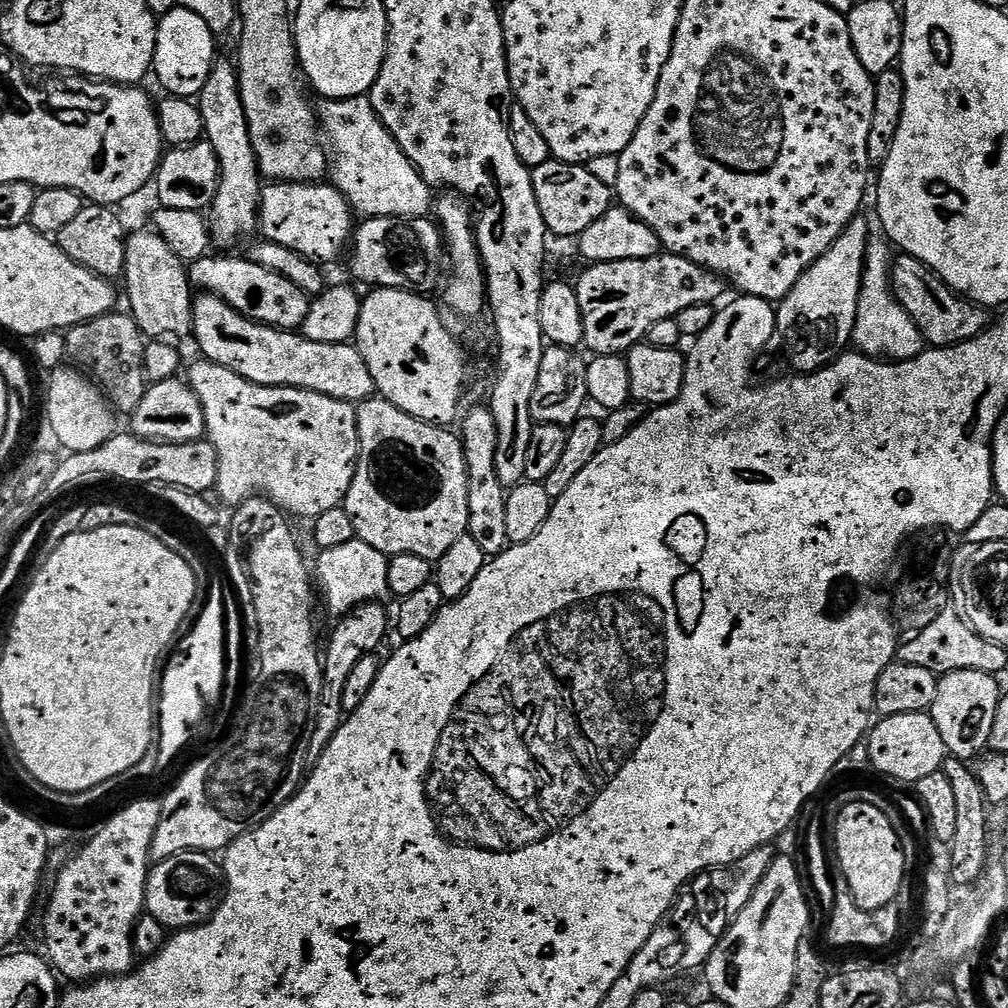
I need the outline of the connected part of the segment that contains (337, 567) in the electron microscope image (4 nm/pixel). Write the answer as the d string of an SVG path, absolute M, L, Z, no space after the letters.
M359 538L351 540L344 546L334 546L323 549L318 555L318 562L314 564L320 576L320 584L326 594L329 610L333 617L340 617L345 612L351 612L358 605L377 601L380 596L386 596L389 578L389 557L384 552L374 549L369 543Z

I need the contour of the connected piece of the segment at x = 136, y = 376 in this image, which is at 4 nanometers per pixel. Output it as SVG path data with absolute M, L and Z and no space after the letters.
M113 311L107 316L99 316L88 320L85 324L78 324L66 332L66 352L73 365L79 366L102 389L104 396L110 401L111 407L117 413L130 414L142 402L144 391L148 388L149 381L144 373L144 347L146 337L136 325L131 315Z

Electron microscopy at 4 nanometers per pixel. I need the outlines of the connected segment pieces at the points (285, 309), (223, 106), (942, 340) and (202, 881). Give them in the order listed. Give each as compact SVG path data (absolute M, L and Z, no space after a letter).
M209 254L200 260L191 261L188 278L197 289L222 298L234 310L238 310L246 318L256 320L260 324L269 324L272 328L296 330L303 325L310 297L294 282L282 278L277 272L266 270L253 264L247 258L235 260L232 254Z
M222 58L215 61L212 72L198 95L198 107L204 119L206 141L213 147L220 166L217 196L210 207L212 239L217 245L224 247L221 249L228 250L231 249L228 248L231 244L244 239L247 241L247 236L252 231L257 231L262 191L260 167L254 154L254 146L250 142L246 110L242 106L238 68L233 61L232 64Z
M897 255L892 261L892 293L898 302L914 318L918 330L933 348L949 348L983 334L990 326L989 309L981 308L958 292L953 292L943 280L939 280L922 261L913 256Z
M187 851L159 861L148 873L144 903L147 915L158 918L168 930L194 928L209 920L226 891L224 869L212 860L215 859L207 852Z

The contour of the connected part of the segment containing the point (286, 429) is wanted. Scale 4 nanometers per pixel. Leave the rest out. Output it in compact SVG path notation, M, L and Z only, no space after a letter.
M200 358L197 364L186 373L188 384L198 394L198 402L202 402L202 410L206 414L206 426L204 427L206 439L214 446L218 454L218 478L216 479L215 491L229 506L235 506L246 502L252 495L259 494L268 497L275 502L285 513L296 516L308 516L315 518L326 514L326 510L334 510L343 505L346 494L354 482L356 463L360 461L360 435L358 434L358 422L356 421L355 407L347 400L330 398L317 392L307 392L301 388L267 388L261 384L251 384L246 378L234 374L234 370L226 370L226 366L218 366L214 362Z

